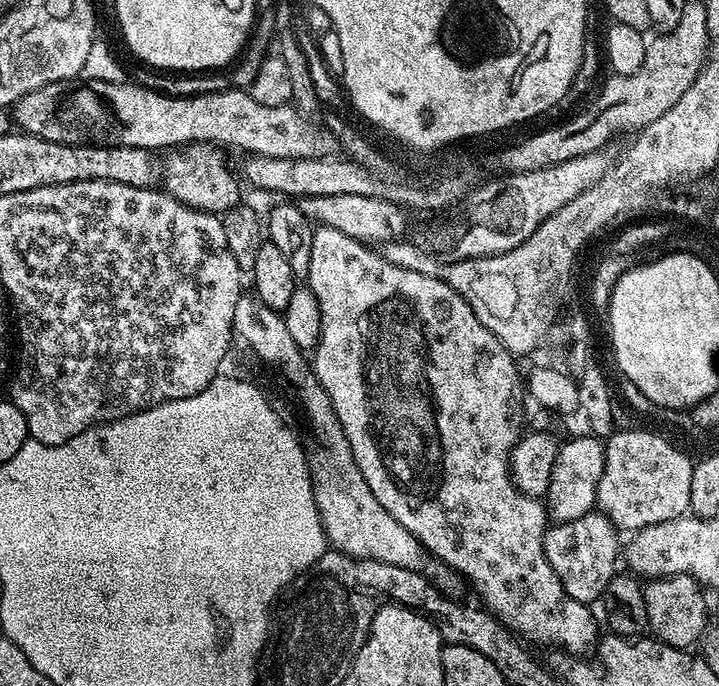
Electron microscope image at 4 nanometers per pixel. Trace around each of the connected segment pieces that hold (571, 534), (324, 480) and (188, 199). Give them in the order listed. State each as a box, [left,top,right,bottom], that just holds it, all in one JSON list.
[[544,510,622,606],[232,294,430,572],[162,144,241,214]]

